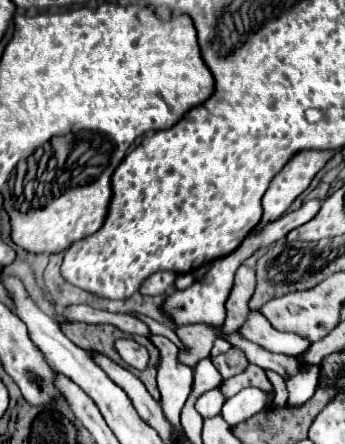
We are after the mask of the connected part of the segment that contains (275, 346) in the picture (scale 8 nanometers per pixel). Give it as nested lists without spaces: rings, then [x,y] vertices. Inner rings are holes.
[[[250,310],[248,320],[242,324],[242,328],[238,328],[238,334],[270,352],[288,354],[296,358],[310,346],[308,340],[302,340],[296,334],[274,330],[274,326],[268,322],[268,318],[260,310]]]

